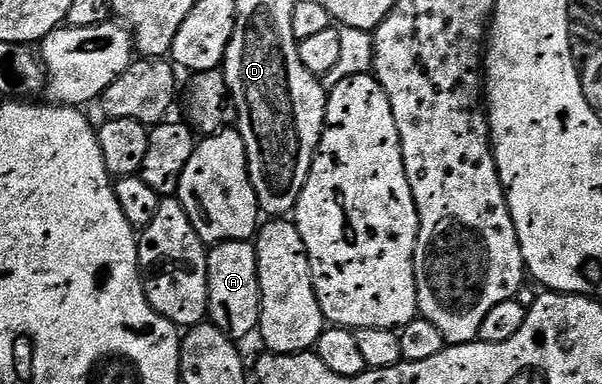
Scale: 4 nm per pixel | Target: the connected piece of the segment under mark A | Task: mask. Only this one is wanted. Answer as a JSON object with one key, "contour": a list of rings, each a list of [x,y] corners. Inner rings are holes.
{"contour":[[[223,241],[208,249],[208,317],[233,339],[248,337],[260,327],[258,259],[252,241]]]}

